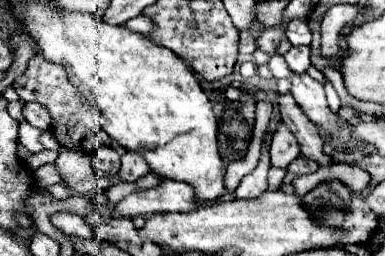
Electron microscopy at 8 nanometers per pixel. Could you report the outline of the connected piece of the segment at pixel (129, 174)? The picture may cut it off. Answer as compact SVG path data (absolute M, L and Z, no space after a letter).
M125 151L121 157L121 171L119 173L125 181L135 181L141 175L149 173L147 161L143 161L143 153L127 153Z

